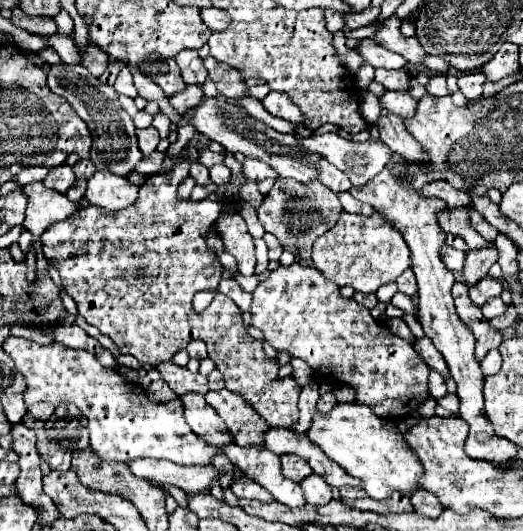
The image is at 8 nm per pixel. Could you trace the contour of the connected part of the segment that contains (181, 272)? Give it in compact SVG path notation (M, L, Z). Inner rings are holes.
M184 156L184 160L178 162L172 172L150 176L140 188L138 200L130 208L106 212L102 208L88 206L66 220L52 224L40 236L42 254L58 270L64 290L78 304L80 316L84 316L86 322L96 326L104 336L112 338L120 354L132 354L140 364L156 364L168 362L178 350L186 348L188 342L204 340L208 346L208 358L212 358L216 368L224 374L226 388L244 396L260 416L268 418L272 426L292 428L298 422L300 386L296 384L294 376L278 376L278 360L264 354L262 342L254 340L246 332L240 308L228 296L218 292L222 266L218 256L206 248L202 234L220 216L222 202L218 198L206 198L198 204L192 200L178 200L176 192L180 182L188 176L188 170L190 160ZM202 290L216 290L216 296L206 310L196 312L192 308L192 296Z

